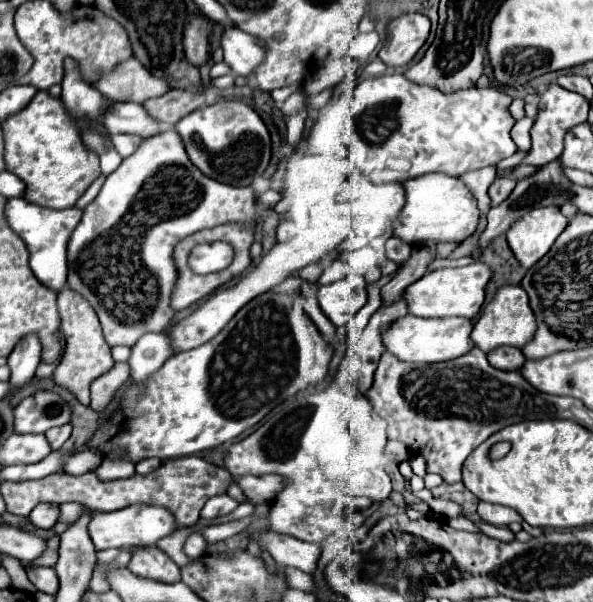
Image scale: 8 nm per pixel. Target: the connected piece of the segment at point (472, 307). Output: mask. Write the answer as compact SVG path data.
M474 263L466 267L448 267L426 273L422 279L412 283L404 293L408 309L416 317L466 317L472 319L478 315L484 299L486 285L492 277L492 269L486 263Z

